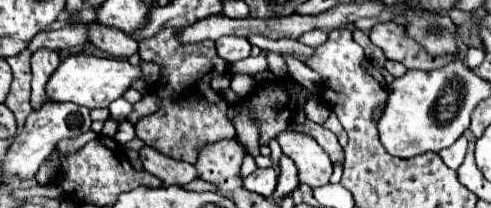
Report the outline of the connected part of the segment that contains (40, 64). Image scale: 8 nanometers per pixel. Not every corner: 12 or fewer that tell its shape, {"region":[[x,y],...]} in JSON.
{"region":[[58,51],[32,53],[32,107],[48,101],[44,85],[58,65]]}

